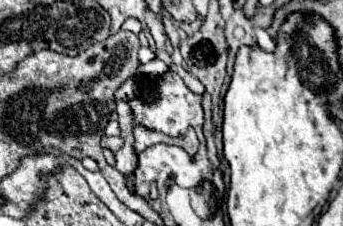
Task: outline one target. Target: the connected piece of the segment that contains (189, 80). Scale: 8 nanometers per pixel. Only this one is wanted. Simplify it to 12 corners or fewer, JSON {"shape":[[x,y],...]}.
{"shape":[[171,63],[171,71],[184,79],[193,93],[204,93],[205,87],[186,69]]}

